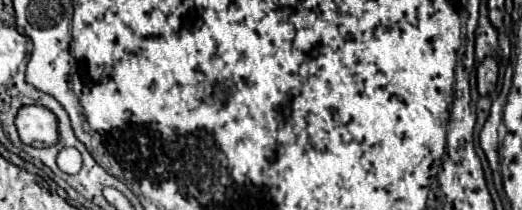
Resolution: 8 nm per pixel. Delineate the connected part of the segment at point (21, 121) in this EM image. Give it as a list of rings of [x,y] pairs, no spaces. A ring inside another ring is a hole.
[[[23,106],[17,114],[17,130],[25,144],[43,148],[59,142],[57,116],[45,106]]]

